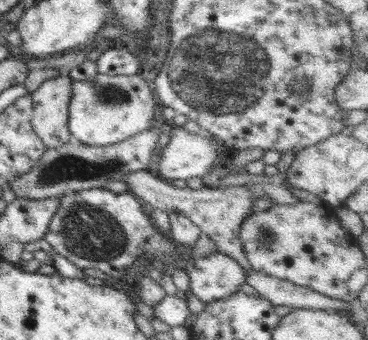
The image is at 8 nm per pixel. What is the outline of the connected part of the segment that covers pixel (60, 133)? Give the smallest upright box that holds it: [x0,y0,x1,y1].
[30,76,73,150]

